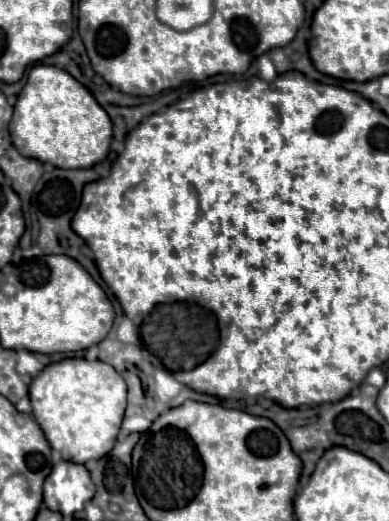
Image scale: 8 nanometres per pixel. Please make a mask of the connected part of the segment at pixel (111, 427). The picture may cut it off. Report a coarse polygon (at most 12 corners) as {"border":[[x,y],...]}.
{"border":[[65,358],[31,386],[63,460],[111,452],[127,386],[101,360]]}

